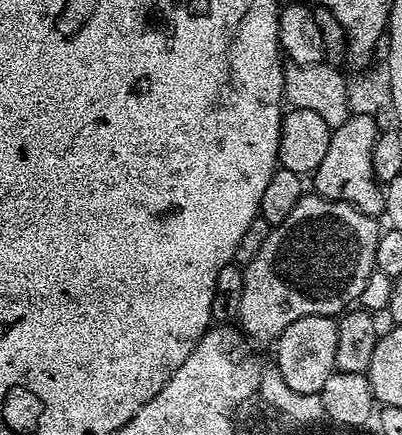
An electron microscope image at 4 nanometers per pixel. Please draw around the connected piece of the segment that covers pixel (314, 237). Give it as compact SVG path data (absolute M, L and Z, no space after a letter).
M314 192L306 193L299 200L299 204L295 204L291 208L291 212L287 212L287 220L278 222L272 227L270 234L263 240L262 246L256 252L254 258L244 267L243 296L239 303L237 314L240 329L248 337L250 334L257 342L269 342L269 344L273 344L281 337L282 332L291 324L295 324L295 320L299 320L303 316L323 316L324 314L337 316L342 312L348 311L360 299L363 288L367 288L369 278L375 269L375 248L377 247L377 239L379 237L377 224L379 222L376 217L365 215L349 202L336 202L333 199L325 199Z

